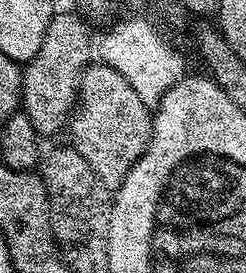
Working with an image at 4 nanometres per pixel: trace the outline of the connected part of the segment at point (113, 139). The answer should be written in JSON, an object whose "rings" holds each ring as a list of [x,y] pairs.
{"rings":[[[93,62],[81,75],[81,91],[71,117],[72,128],[72,148],[87,158],[87,166],[95,170],[95,178],[99,178],[105,188],[116,190],[123,178],[127,178],[131,166],[135,166],[147,150],[153,133],[153,117],[151,109],[139,99],[131,82],[127,82],[119,70]]]}

